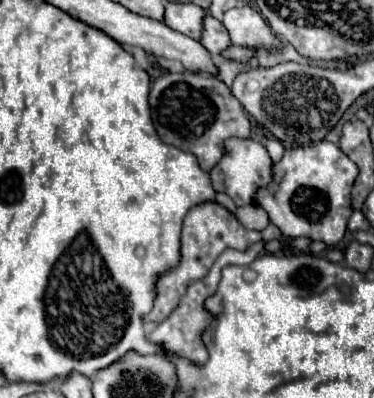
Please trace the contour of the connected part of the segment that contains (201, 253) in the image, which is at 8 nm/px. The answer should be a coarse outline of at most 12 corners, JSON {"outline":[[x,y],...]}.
{"outline":[[218,203],[182,223],[180,263],[156,281],[144,323],[164,321],[190,281],[206,277],[228,247],[280,239],[278,227],[248,231]]}

